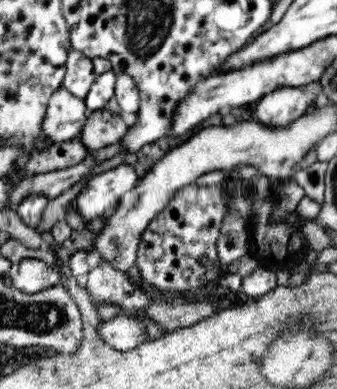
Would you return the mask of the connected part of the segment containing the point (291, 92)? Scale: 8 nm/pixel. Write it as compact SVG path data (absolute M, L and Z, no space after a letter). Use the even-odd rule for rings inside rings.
M313 81L301 86L284 86L260 97L253 110L253 116L261 125L280 126L294 121L309 106L315 105L321 97L319 82Z

